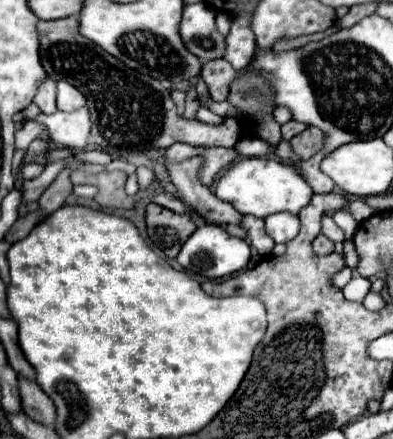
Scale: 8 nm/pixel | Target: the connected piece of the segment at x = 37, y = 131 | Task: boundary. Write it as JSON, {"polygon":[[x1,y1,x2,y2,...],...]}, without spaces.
{"polygon":[[24,121,24,127,16,131,16,147,26,149,34,139,48,139,46,127,42,127,38,121]]}

